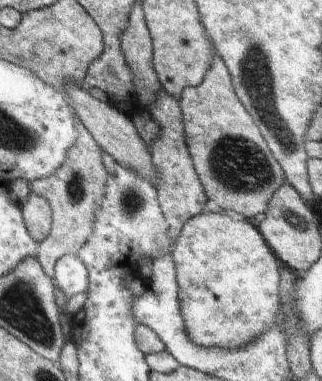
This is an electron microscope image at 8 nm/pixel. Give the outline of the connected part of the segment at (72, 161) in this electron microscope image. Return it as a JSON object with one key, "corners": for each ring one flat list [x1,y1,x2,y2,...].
{"corners":[[74,112,73,121,77,129,77,143,67,151,67,159,61,163,57,173,47,179,33,179,28,182,31,191,45,197,45,201,51,207,51,232,43,242,38,243,36,259,43,272,52,281,55,263,63,255,76,255,91,236,95,215,103,203,105,185,107,185,108,172,102,161,102,150]]}

